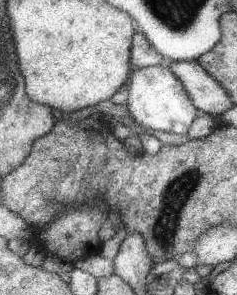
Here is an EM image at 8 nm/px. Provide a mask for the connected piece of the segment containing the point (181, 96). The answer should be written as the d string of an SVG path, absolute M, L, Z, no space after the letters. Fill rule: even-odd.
M154 65L148 68L135 69L130 76L128 108L132 118L158 132L172 132L172 134L188 134L191 126L200 117L197 105L190 100L185 84L168 67Z

